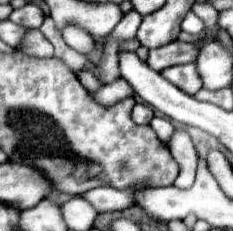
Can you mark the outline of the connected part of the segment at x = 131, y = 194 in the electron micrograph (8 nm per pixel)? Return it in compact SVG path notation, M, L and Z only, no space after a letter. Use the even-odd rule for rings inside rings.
M97 187L97 189L83 193L81 197L89 201L97 209L97 213L105 213L105 211L123 211L135 205L135 191L137 189L119 191L113 187Z

